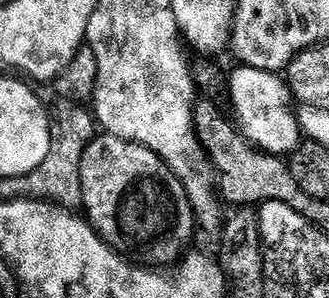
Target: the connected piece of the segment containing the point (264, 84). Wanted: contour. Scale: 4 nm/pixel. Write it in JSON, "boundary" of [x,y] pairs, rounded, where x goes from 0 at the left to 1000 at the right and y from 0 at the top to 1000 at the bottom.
{"boundary":[[[742,218],[699,248],[699,362],[714,362],[711,403],[760,483],[802,513],[881,520],[915,483],[909,386],[891,349],[884,295],[851,248],[781,238]]]}

